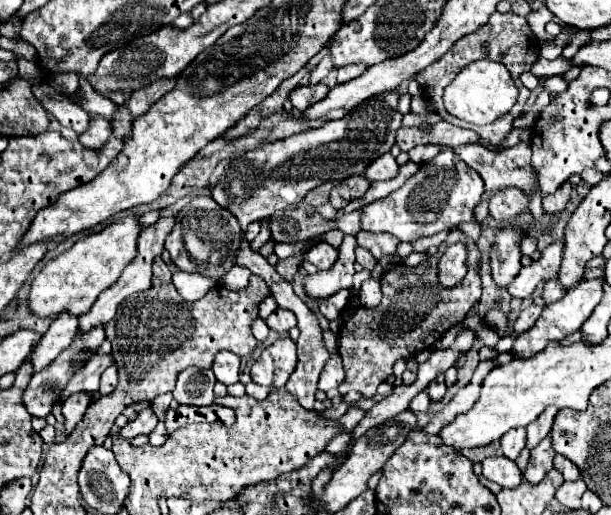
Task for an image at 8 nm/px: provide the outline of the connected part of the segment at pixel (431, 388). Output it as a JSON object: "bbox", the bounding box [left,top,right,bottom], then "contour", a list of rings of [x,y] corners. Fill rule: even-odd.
{"bbox":[428,375,446,401],"contour":[[[438,375],[430,385],[428,385],[428,395],[432,401],[442,401],[444,395],[446,395],[446,385],[444,385],[444,377]]]}

